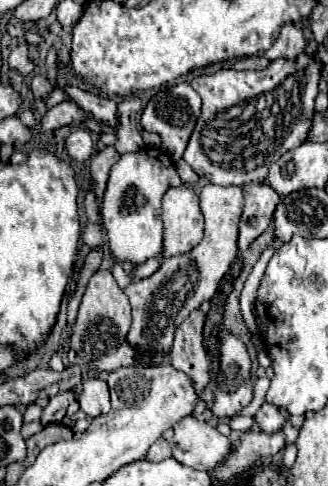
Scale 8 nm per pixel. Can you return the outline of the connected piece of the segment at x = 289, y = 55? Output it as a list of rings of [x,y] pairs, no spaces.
[[[285,24],[285,28],[281,30],[281,36],[273,42],[273,46],[265,52],[265,56],[269,60],[295,60],[299,54],[305,54],[307,42],[305,36],[301,32],[301,26],[297,24]]]

